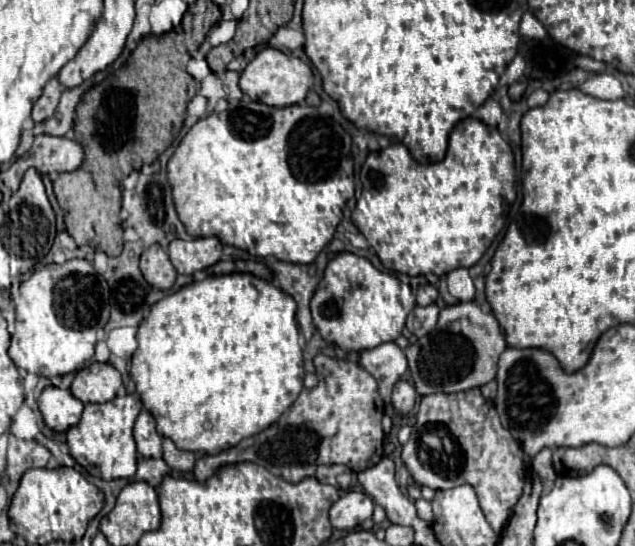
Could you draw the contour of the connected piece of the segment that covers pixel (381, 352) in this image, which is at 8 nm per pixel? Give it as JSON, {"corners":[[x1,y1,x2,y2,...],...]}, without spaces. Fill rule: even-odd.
{"corners":[[383,343,375,349,367,349,359,353,359,365,371,373,379,383,379,393,383,401,389,405,391,401,391,389,395,381,403,377,407,371,407,359,403,351,395,343]]}

